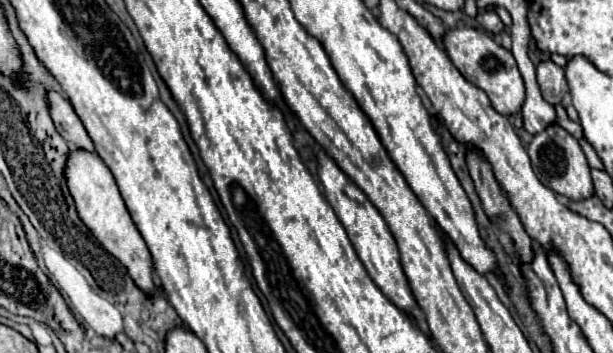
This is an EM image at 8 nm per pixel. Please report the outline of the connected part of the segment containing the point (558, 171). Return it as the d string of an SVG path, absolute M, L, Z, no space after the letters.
M552 124L544 132L536 134L528 146L528 156L532 160L532 168L534 168L536 176L540 178L540 182L544 186L552 188L554 192L558 192L570 200L584 200L594 194L588 160L582 152L578 140L572 134L568 134L562 126Z

